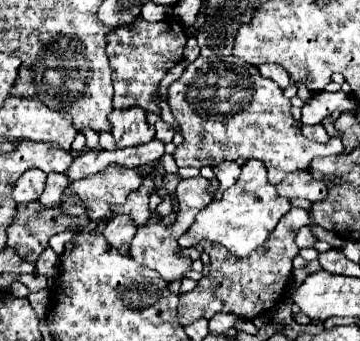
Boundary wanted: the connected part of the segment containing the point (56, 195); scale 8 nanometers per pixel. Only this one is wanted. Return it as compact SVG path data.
M49 173L43 195L39 197L41 205L61 205L61 193L69 185L69 177L65 173Z

